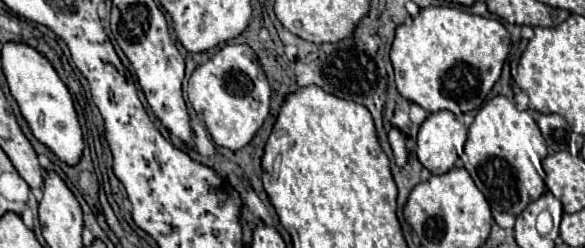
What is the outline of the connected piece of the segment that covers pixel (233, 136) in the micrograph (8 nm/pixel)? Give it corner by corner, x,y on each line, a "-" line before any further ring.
224,45
188,81
188,99
216,145
238,151
246,147
270,113
270,85
250,45

